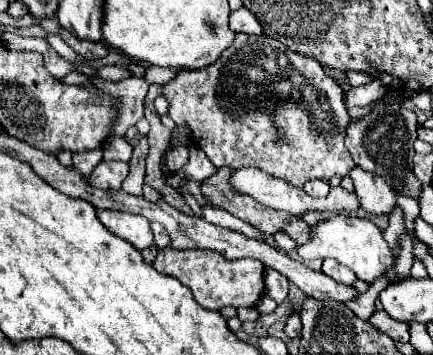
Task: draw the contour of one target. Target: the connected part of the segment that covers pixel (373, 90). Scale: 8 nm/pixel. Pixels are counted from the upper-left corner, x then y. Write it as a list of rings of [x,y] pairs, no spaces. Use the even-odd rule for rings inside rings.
[[[373,80],[371,84],[351,88],[345,94],[345,98],[351,107],[369,106],[369,104],[375,104],[377,100],[381,100],[385,96],[385,92],[387,92],[387,88],[379,80]]]

